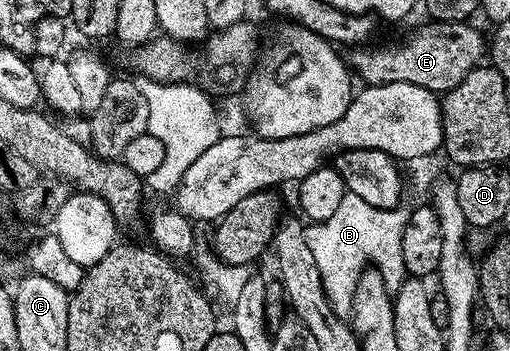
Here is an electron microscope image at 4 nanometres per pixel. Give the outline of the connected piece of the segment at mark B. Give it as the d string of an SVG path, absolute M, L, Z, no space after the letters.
M349 195L339 201L339 209L335 209L331 217L312 224L306 230L305 240L311 247L325 295L335 314L345 317L352 312L353 294L366 264L380 271L390 293L396 292L407 278L403 261L403 229L409 220L409 211L403 208L398 205L391 211L384 211L375 205L367 205L363 197Z

